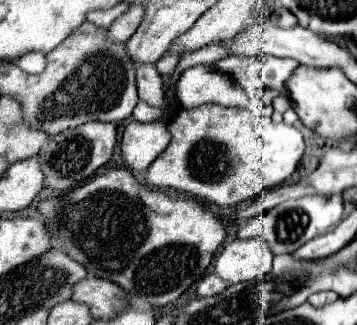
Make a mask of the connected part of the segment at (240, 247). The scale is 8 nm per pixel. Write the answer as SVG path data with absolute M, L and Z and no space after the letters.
M260 238L234 240L216 256L214 272L228 284L248 282L268 274L272 270L272 258L274 254Z

